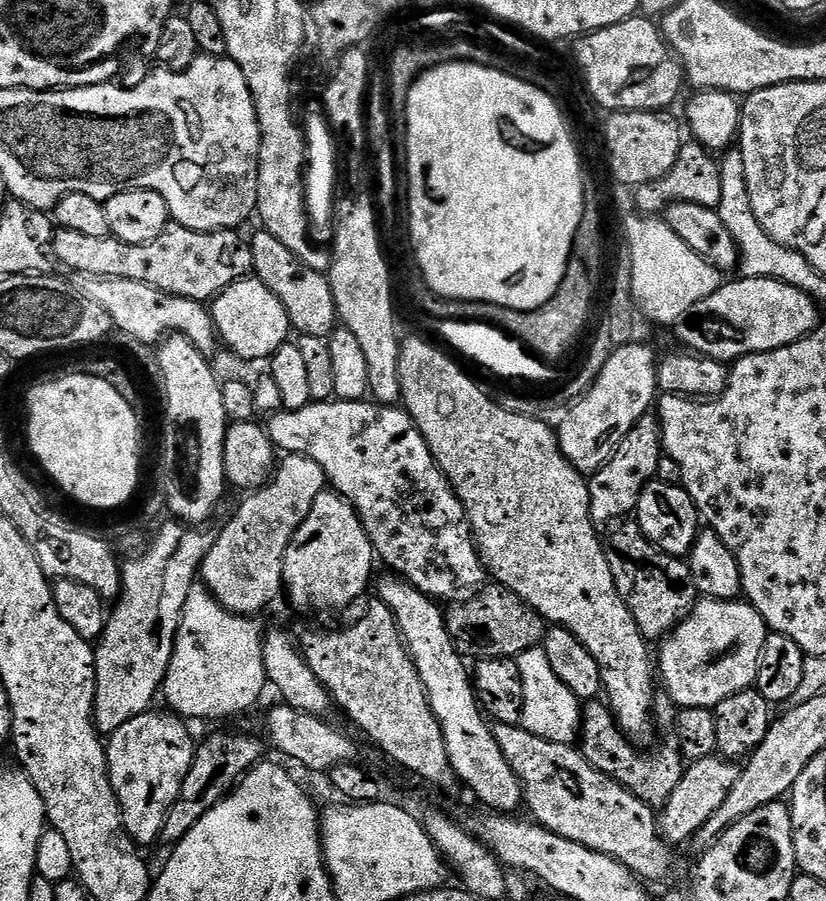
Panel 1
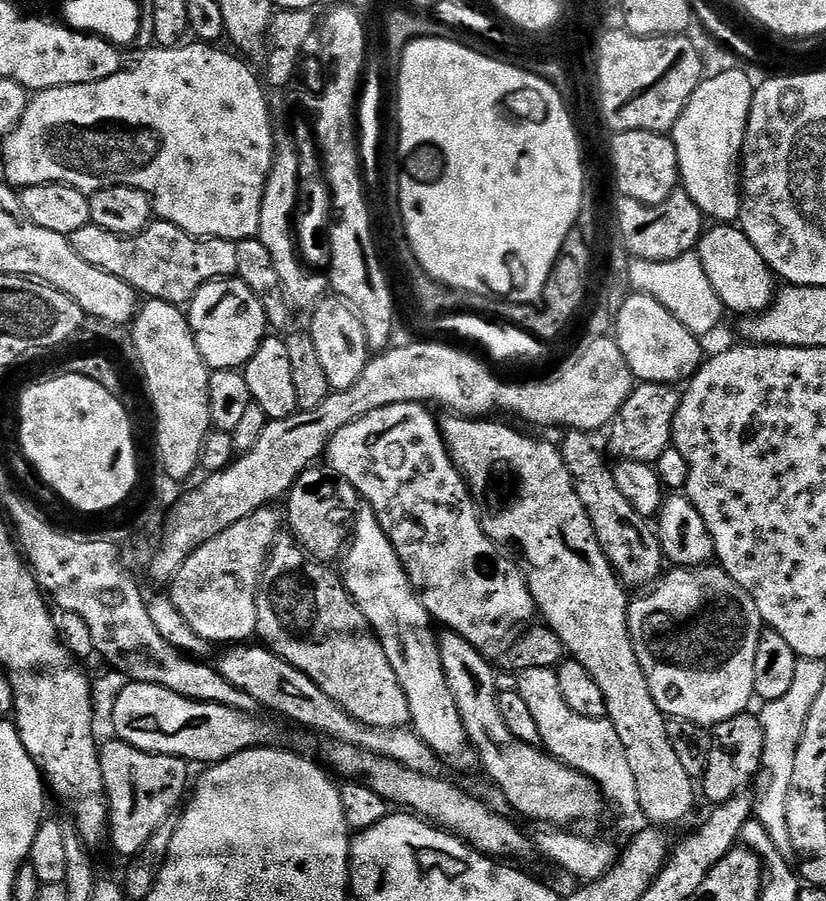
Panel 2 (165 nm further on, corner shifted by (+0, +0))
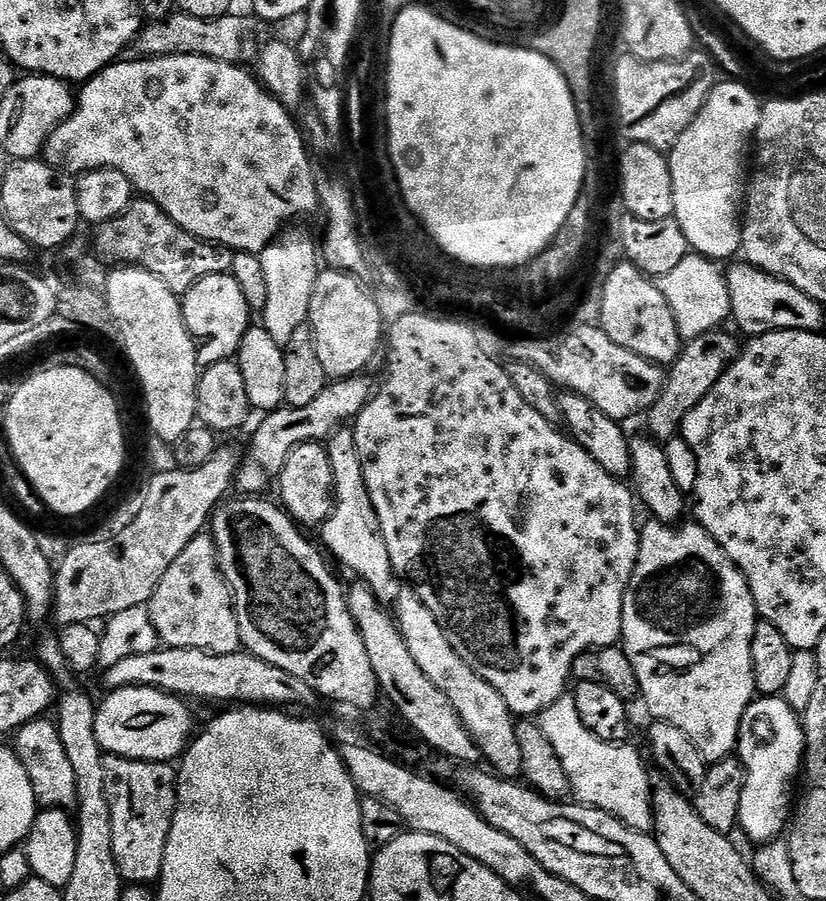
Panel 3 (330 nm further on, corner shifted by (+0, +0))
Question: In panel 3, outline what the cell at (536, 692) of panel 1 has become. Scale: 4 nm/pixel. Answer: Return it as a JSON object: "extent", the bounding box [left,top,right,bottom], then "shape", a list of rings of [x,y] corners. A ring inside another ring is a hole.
{"extent":[538,694,654,832],"shape":[[[571,694],[560,696],[558,702],[541,712],[538,723],[542,734],[546,734],[550,746],[554,746],[554,751],[558,753],[562,770],[566,770],[568,786],[575,803],[601,808],[636,832],[652,832],[654,784],[648,781],[644,760],[632,742],[602,742],[602,738],[590,734],[582,718],[578,718],[578,706],[574,706]]]}

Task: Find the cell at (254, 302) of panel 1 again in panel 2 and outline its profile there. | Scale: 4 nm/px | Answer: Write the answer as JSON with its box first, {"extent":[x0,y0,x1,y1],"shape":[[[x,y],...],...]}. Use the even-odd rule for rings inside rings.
{"extent":[186,278,270,372],"shape":[[[239,278],[215,280],[202,286],[202,290],[194,294],[191,304],[187,305],[186,315],[194,342],[198,342],[198,354],[202,354],[212,372],[227,368],[243,369],[270,332],[262,302],[258,302],[254,290],[250,290],[250,286]]]}

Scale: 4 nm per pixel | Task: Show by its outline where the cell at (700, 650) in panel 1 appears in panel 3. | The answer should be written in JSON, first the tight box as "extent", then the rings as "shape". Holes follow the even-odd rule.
{"extent":[620,519,758,761],"shape":[[[649,519],[647,523],[648,525],[645,523],[640,529],[638,562],[634,566],[634,574],[630,578],[630,586],[626,590],[626,598],[622,606],[622,630],[620,631],[622,647],[634,665],[634,674],[638,674],[642,701],[644,700],[645,706],[656,715],[655,719],[661,724],[678,726],[678,730],[682,730],[682,734],[686,734],[686,738],[690,738],[690,742],[694,742],[694,746],[702,754],[704,761],[724,760],[737,751],[740,723],[757,695],[754,666],[750,658],[750,642],[754,642],[754,626],[758,619],[754,598],[750,594],[750,586],[746,582],[746,578],[736,569],[734,562],[730,562],[726,550],[722,550],[722,546],[718,546],[716,539],[700,524],[680,522],[673,526],[654,519]]]}

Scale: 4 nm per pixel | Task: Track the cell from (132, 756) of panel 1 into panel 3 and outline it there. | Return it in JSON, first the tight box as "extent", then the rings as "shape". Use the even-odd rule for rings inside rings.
{"extent":[104,756,177,885],"shape":[[[108,756],[104,762],[104,773],[106,794],[110,802],[110,826],[114,826],[114,862],[120,871],[121,881],[155,885],[162,874],[166,838],[176,813],[177,769],[171,763],[155,764],[149,760],[123,760],[121,756]]]}

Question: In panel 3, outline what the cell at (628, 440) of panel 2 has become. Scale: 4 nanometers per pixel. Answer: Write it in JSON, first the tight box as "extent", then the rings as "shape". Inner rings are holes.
{"extent":[646,331,742,442],"shape":[[[724,331],[707,332],[681,347],[680,357],[667,369],[664,389],[658,402],[654,402],[654,406],[646,413],[646,432],[653,440],[663,442],[676,437],[684,427],[686,414],[690,414],[690,410],[694,410],[694,406],[698,406],[698,402],[710,394],[718,378],[722,378],[722,374],[736,361],[742,347],[741,337],[735,331]]]}

